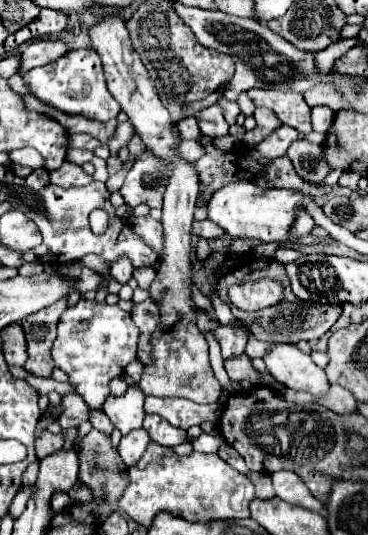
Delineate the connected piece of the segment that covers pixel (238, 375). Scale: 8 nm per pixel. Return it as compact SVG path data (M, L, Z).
M246 355L236 357L236 359L232 359L232 361L226 361L224 367L226 367L228 377L230 377L232 381L242 381L242 379L258 381L258 379L260 379L260 375L254 371L254 367L252 367L252 363L250 363L250 359L248 359Z

